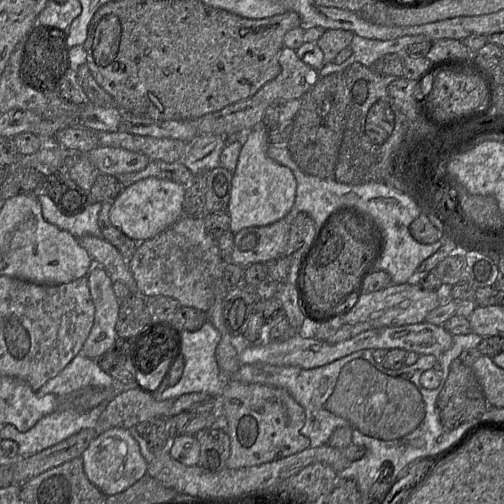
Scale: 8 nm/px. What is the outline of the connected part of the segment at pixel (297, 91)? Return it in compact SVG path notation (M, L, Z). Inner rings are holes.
M283 47L279 64L280 74L246 99L246 105L251 105L251 113L245 113L244 133L261 125L265 107L301 99L320 79L318 71L305 64L290 48Z

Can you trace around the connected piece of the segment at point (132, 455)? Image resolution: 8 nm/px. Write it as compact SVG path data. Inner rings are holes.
M126 428L105 431L89 444L81 458L87 478L106 497L123 492L141 479L148 469L138 442Z

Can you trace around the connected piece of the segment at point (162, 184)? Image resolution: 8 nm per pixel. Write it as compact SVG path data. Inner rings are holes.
M149 177L124 188L112 202L110 221L137 243L151 239L183 216L185 186L170 180Z

